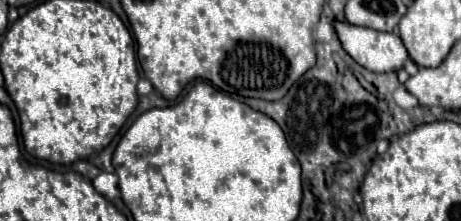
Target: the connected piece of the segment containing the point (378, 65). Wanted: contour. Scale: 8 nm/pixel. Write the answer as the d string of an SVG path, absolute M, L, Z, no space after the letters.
M335 18L331 22L343 50L363 68L371 72L397 72L403 68L407 50L395 32L353 26Z

